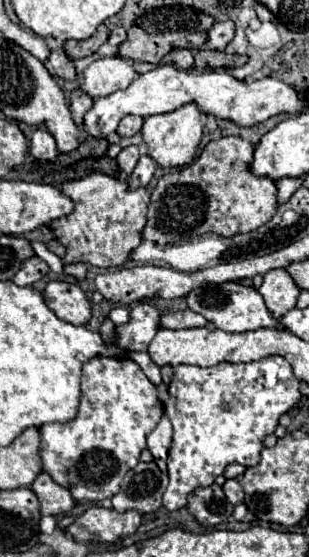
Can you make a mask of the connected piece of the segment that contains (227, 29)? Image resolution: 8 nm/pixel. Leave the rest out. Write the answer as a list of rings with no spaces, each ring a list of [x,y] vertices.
[[[222,21],[222,23],[216,23],[212,29],[210,29],[210,39],[208,39],[208,47],[212,49],[218,49],[218,51],[224,51],[226,45],[234,39],[236,35],[236,25],[234,21]]]

